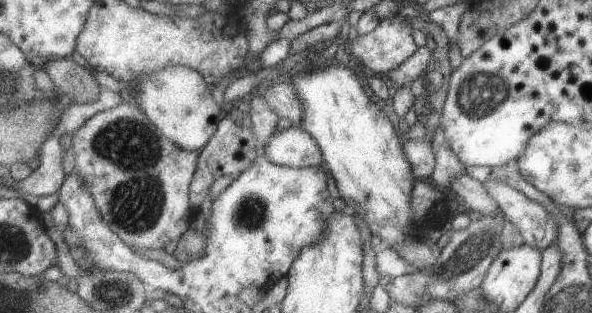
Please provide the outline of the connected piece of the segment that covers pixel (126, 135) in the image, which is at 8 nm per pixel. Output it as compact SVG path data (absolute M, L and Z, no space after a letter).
M123 101L119 106L97 113L74 135L75 169L85 178L99 210L113 230L133 248L165 248L191 229L196 215L191 193L202 151L185 150L175 144L153 122L139 103Z

